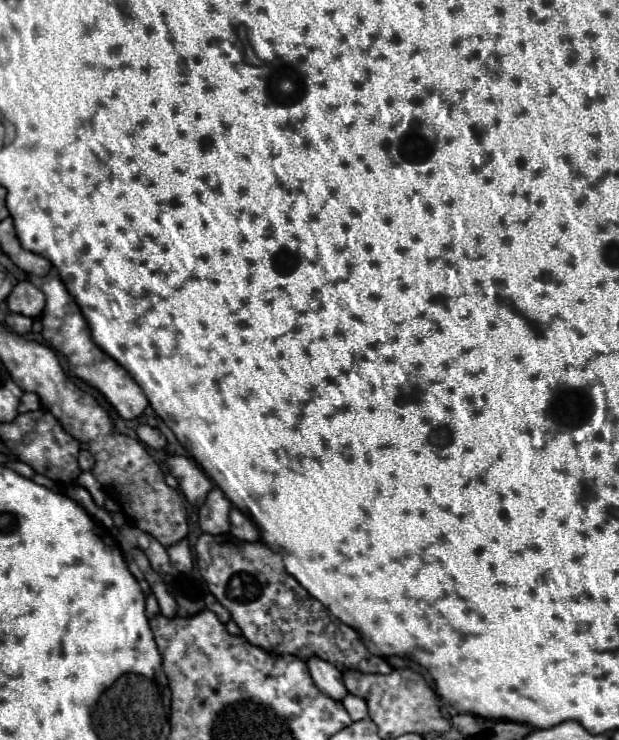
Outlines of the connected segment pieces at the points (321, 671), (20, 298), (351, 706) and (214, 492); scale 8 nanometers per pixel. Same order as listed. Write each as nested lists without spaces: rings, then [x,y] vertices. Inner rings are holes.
[[[310,656],[310,660],[306,660],[306,666],[310,670],[314,684],[326,696],[330,696],[334,700],[342,700],[348,694],[344,682],[342,682],[342,674],[334,664],[330,664],[326,660],[318,660],[318,656]]]
[[[24,280],[14,286],[10,296],[6,298],[6,304],[10,312],[36,318],[44,310],[44,294],[32,282]]]
[[[348,694],[346,700],[342,700],[342,704],[344,704],[344,708],[346,708],[346,712],[350,714],[352,720],[362,720],[362,718],[368,716],[368,706],[366,706],[366,702],[364,702],[362,698],[358,698],[358,696]]]
[[[212,488],[204,506],[200,508],[200,528],[206,534],[228,534],[230,532],[230,502],[222,494],[222,490]]]

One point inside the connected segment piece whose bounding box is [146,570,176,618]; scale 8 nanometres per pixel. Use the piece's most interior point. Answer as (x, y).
(167, 604)

